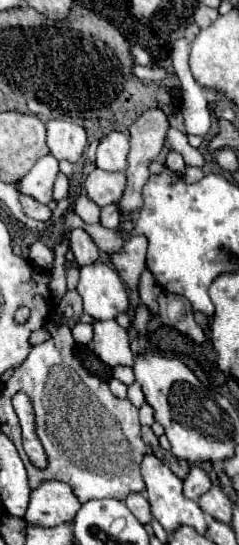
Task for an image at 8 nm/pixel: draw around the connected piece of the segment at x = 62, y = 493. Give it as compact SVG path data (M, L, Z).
M43 481L39 483L37 489L31 491L29 495L29 507L25 513L25 521L27 523L37 523L37 525L61 525L63 521L73 521L75 513L79 511L79 499L75 497L75 493L71 493L71 487L61 483L61 481Z

